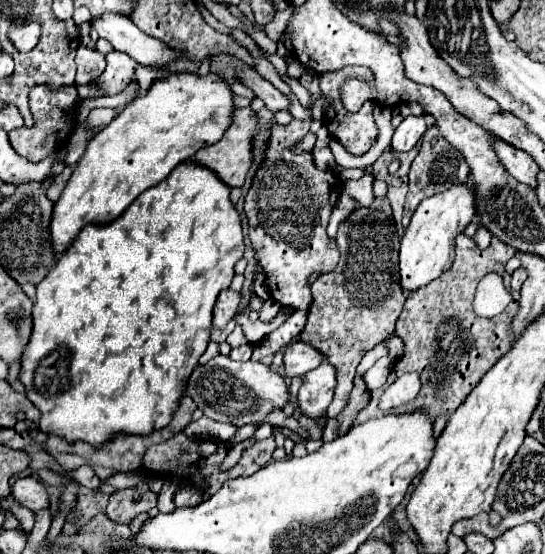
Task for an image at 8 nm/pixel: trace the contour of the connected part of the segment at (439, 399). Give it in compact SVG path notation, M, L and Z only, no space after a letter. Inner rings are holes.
M460 233L456 237L454 265L446 273L442 273L438 279L434 279L432 283L408 293L404 311L396 321L396 335L404 341L404 355L394 363L394 367L388 375L388 383L370 393L368 407L356 415L356 419L352 421L352 427L368 421L372 417L380 417L382 411L378 409L378 395L396 377L410 373L410 371L416 371L420 375L422 389L420 389L418 397L410 405L406 405L406 413L424 411L430 417L430 421L434 421L440 415L450 417L460 407L460 403L478 385L480 377L514 343L512 321L514 321L514 315L518 313L518 301L520 301L518 291L510 291L514 297L512 303L506 307L506 311L502 311L494 319L478 317L472 309L476 285L486 273L490 273L490 271L502 273L504 283L510 285L510 275L506 273L504 267L506 267L506 261L514 255L516 255L516 249L512 249L498 237L492 237L492 243L486 249L480 249L476 245L476 241L464 233Z

